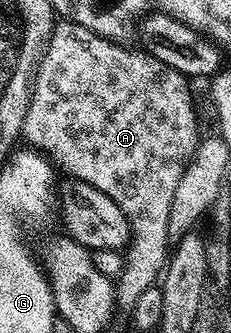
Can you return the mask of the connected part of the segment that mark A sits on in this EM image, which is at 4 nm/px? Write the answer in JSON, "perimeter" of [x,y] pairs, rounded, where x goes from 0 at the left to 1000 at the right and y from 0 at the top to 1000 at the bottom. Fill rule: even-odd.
{"perimeter":[[[247,69],[225,87],[225,111],[208,117],[190,162],[177,168],[173,189],[147,219],[139,291],[121,297],[121,327],[113,330],[104,393],[95,399],[100,429],[117,441],[190,459],[225,483],[229,495],[255,498],[264,508],[277,502],[286,514],[316,517],[307,526],[325,538],[364,541],[390,559],[407,559],[424,571],[455,577],[476,595],[494,595],[494,607],[511,607],[528,643],[545,643],[554,676],[571,682],[571,718],[545,748],[537,808],[494,853],[506,916],[524,928],[541,925],[541,931],[584,925],[597,883],[615,883],[615,871],[662,862],[697,838],[701,808],[723,796],[736,766],[736,712],[727,706],[736,607],[753,607],[753,571],[771,562],[771,541],[788,535],[797,495],[831,477],[831,465],[848,459],[848,438],[874,417],[866,372],[848,363],[848,324],[831,315],[831,276],[814,267],[818,231],[797,228],[762,207],[745,207],[623,150],[584,156],[580,147],[554,141],[571,138],[541,138],[498,120],[468,120],[455,108],[407,102],[407,90],[372,90],[372,78],[351,72]]]}

